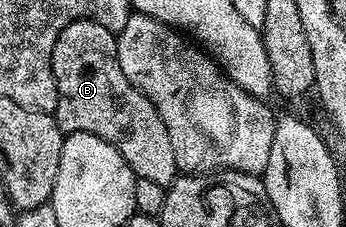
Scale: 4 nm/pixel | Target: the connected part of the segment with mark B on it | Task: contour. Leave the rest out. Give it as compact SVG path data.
M79 18L54 40L52 71L58 88L56 123L64 135L74 132L90 132L106 140L126 160L137 178L152 180L169 187L178 177L174 147L170 144L170 132L162 124L162 116L150 104L150 100L122 72L122 64L116 59L116 34L110 28L102 28L89 18Z

